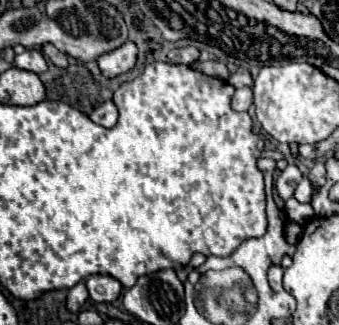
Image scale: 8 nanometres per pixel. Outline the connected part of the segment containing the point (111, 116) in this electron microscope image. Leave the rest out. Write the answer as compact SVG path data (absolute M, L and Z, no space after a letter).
M112 100L100 104L98 108L92 110L90 120L100 124L100 126L104 126L104 128L112 128L118 122L118 108L116 108L116 104Z

